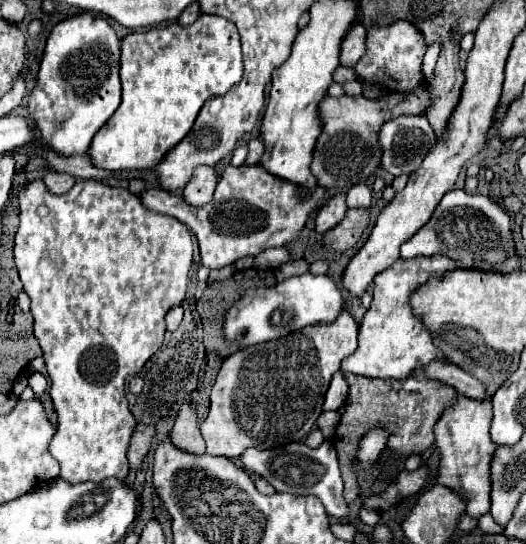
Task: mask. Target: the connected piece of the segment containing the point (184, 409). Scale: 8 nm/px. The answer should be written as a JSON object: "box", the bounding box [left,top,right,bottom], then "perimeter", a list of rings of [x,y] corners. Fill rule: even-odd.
{"box":[171,400,205,454],"perimeter":[[[191,400],[181,406],[175,426],[171,430],[171,444],[177,446],[179,450],[187,450],[191,454],[203,454],[205,452],[205,442],[199,432],[197,416],[191,408]]]}

